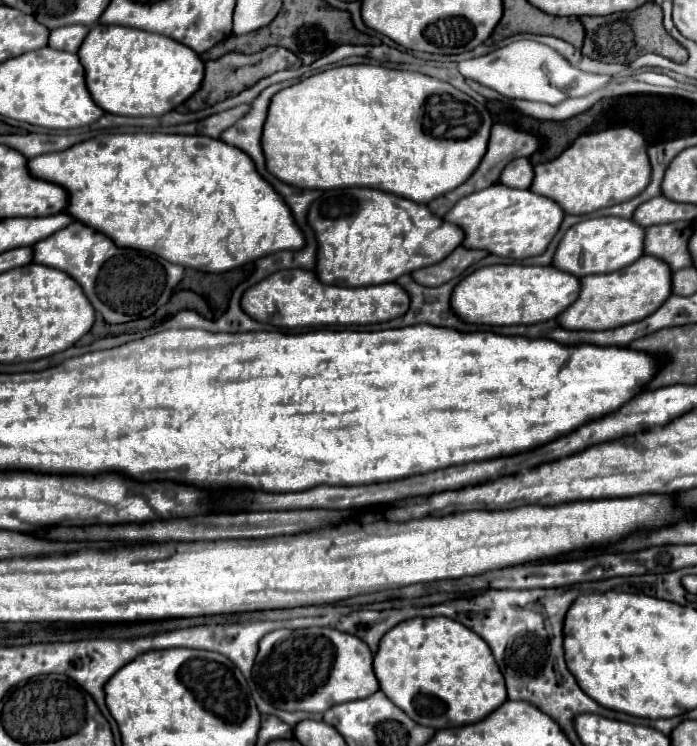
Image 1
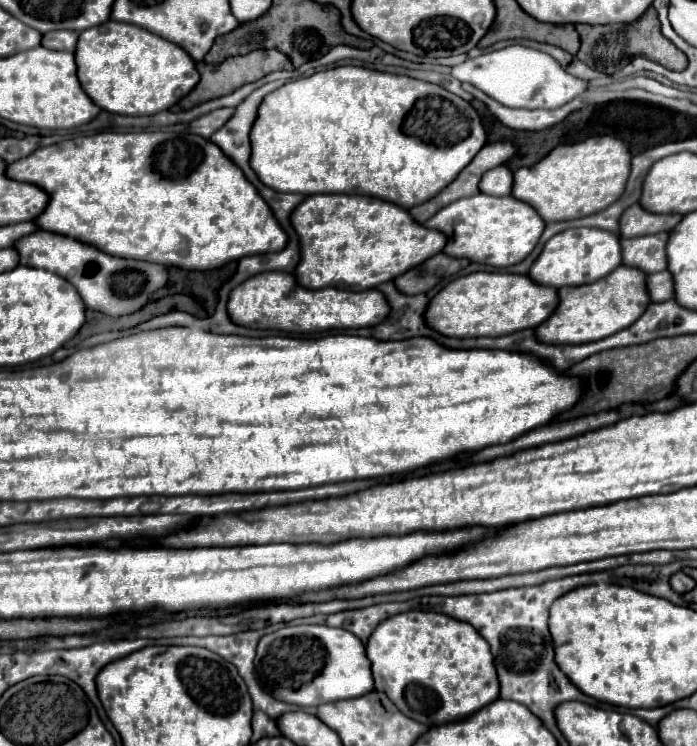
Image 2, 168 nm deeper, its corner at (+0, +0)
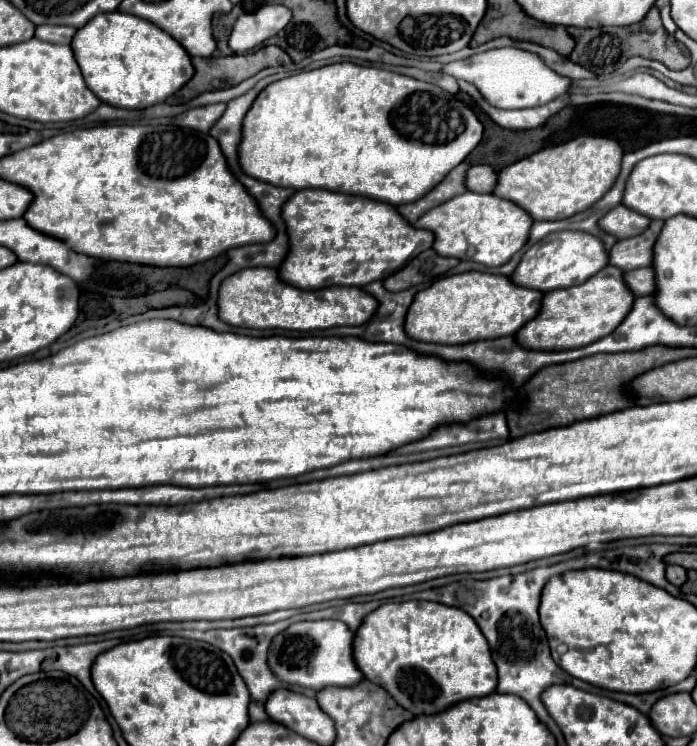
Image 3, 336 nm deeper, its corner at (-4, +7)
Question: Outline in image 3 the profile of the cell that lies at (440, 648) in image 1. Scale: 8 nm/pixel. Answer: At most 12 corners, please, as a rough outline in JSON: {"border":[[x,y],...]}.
{"border":[[428,600],[364,616],[354,662],[414,716],[496,690],[474,618]]}

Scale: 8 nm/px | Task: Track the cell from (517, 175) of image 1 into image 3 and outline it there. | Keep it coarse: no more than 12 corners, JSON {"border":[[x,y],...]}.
{"border":[[472,166],[464,184],[470,192],[488,194],[496,184],[490,166]]}

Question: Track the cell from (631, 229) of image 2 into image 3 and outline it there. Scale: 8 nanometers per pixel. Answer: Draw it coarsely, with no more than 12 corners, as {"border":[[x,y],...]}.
{"border":[[622,204],[600,218],[618,240],[642,234],[650,220]]}

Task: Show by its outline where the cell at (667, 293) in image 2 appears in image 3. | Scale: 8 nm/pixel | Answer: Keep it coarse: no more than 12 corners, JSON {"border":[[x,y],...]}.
{"border":[[654,270],[624,272],[624,282],[635,297],[654,292]]}

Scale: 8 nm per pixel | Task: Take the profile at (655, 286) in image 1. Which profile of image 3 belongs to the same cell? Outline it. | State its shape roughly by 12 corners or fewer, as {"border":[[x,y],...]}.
{"border":[[608,264],[546,292],[514,340],[560,352],[614,332],[634,296]]}

